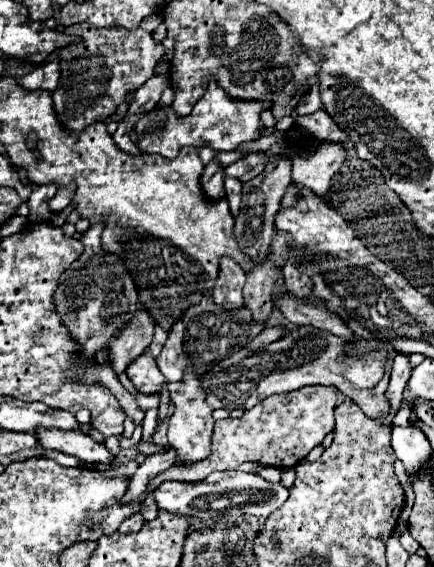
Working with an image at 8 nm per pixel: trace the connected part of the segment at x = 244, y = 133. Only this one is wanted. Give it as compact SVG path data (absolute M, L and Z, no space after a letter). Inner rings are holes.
M212 79L206 87L206 93L198 99L198 103L192 107L190 115L180 117L172 105L168 107L154 107L152 111L144 113L140 121L136 123L136 135L138 135L138 149L144 153L158 153L166 159L176 157L178 149L184 145L192 147L212 147L214 151L232 151L238 149L240 143L252 141L260 137L260 111L270 109L270 101L240 101L230 97L218 83Z

